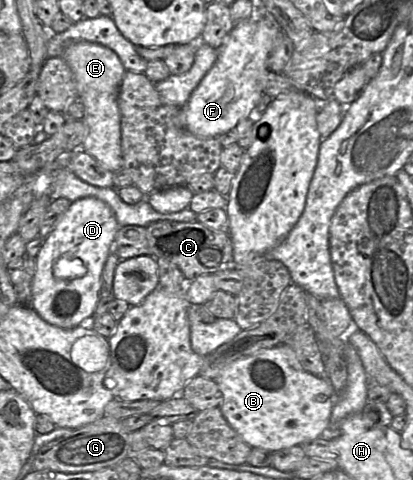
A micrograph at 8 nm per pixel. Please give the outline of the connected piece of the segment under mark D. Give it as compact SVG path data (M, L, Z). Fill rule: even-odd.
M85 197L71 203L36 256L30 306L44 321L74 328L93 316L100 299L102 271L119 228L112 209L102 200Z

